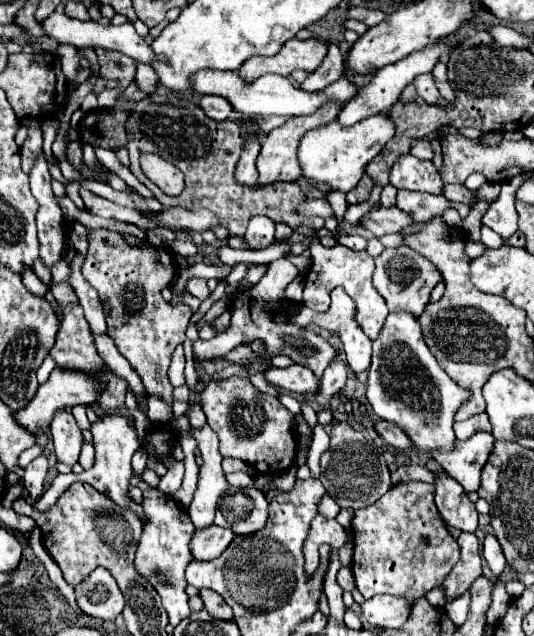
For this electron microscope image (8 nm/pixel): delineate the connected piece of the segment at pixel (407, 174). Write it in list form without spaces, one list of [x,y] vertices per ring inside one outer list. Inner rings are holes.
[[[411,153],[401,155],[391,169],[391,185],[397,189],[421,191],[431,195],[443,195],[443,181],[431,161],[413,157]]]

